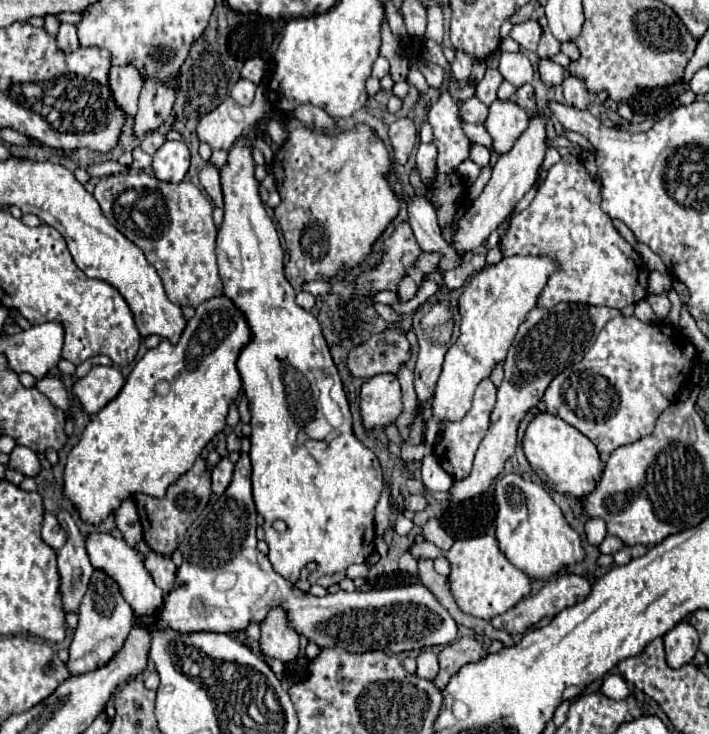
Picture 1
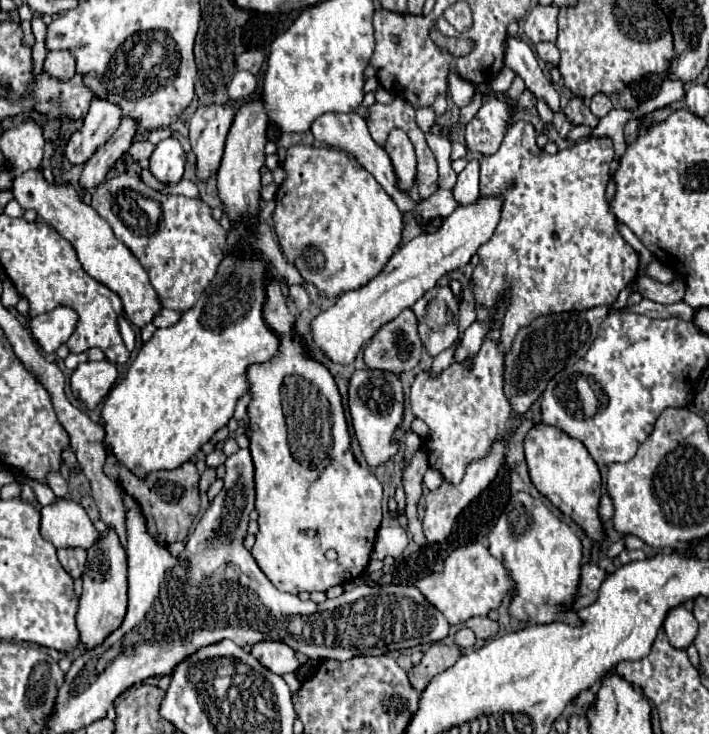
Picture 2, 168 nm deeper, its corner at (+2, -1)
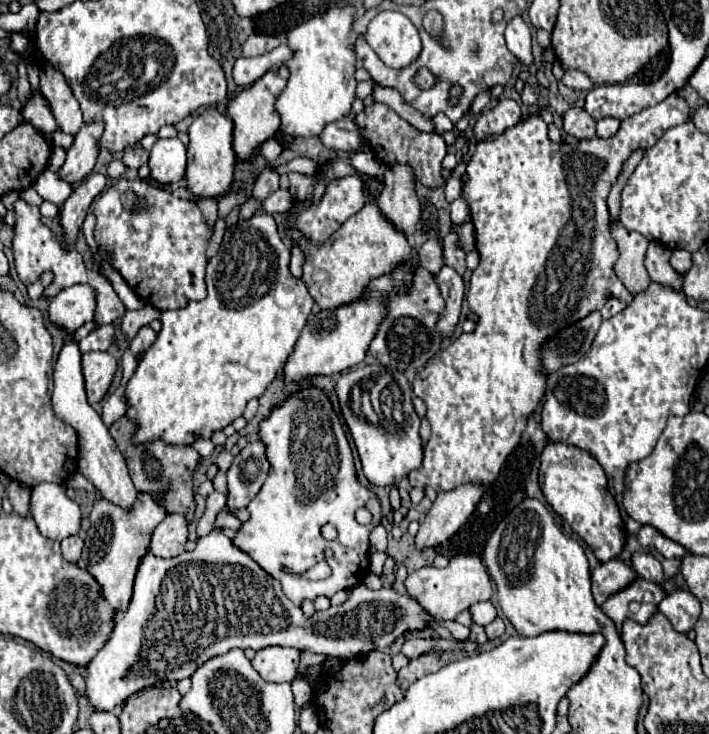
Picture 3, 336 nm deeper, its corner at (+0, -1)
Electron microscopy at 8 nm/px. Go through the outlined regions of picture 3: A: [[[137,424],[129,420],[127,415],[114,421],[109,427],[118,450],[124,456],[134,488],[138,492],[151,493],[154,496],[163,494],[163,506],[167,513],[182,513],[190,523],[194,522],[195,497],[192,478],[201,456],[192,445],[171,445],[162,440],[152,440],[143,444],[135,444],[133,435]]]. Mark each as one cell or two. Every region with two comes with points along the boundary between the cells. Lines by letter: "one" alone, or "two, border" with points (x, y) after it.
A: one

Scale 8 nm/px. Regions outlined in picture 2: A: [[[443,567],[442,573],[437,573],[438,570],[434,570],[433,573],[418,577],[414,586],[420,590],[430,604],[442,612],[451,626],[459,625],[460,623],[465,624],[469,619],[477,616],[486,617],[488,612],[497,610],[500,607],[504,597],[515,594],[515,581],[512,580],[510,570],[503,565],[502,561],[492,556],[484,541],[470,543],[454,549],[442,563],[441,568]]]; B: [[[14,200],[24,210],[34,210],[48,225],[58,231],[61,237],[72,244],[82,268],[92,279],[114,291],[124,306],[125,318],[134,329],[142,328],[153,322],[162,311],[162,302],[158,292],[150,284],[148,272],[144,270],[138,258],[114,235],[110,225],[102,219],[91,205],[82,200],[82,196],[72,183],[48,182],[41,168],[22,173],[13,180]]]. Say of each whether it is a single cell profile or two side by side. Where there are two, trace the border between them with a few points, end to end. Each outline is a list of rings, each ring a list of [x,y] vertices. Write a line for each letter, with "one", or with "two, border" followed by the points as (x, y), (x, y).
A: one
B: one

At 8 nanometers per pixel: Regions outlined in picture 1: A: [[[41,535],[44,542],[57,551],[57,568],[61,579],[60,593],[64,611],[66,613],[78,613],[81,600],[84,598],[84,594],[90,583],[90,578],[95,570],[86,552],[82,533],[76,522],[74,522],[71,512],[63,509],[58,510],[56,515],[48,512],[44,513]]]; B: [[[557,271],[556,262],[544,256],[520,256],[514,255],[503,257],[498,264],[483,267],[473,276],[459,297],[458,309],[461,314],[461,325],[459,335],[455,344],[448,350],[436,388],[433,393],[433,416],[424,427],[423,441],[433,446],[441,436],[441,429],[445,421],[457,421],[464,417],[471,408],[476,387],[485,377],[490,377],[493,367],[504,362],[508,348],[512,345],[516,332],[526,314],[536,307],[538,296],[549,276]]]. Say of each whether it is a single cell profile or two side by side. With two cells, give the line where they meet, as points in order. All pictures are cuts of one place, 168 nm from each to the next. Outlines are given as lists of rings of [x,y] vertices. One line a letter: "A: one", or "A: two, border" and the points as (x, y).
A: two, border (55, 515), (57, 522), (66, 532), (66, 539), (57, 551)
B: one

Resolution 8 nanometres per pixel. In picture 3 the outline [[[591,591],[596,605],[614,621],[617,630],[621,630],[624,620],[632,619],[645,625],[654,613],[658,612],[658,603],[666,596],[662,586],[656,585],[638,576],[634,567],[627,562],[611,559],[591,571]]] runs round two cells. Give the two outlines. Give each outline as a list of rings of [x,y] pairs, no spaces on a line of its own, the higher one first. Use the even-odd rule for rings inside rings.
[[[618,558],[606,563],[600,562],[591,571],[591,591],[596,605],[603,605],[610,595],[626,589],[637,578],[638,573],[634,567]]]
[[[638,576],[626,589],[610,595],[601,608],[620,631],[624,620],[632,619],[641,625],[648,623],[666,594],[662,586]]]

